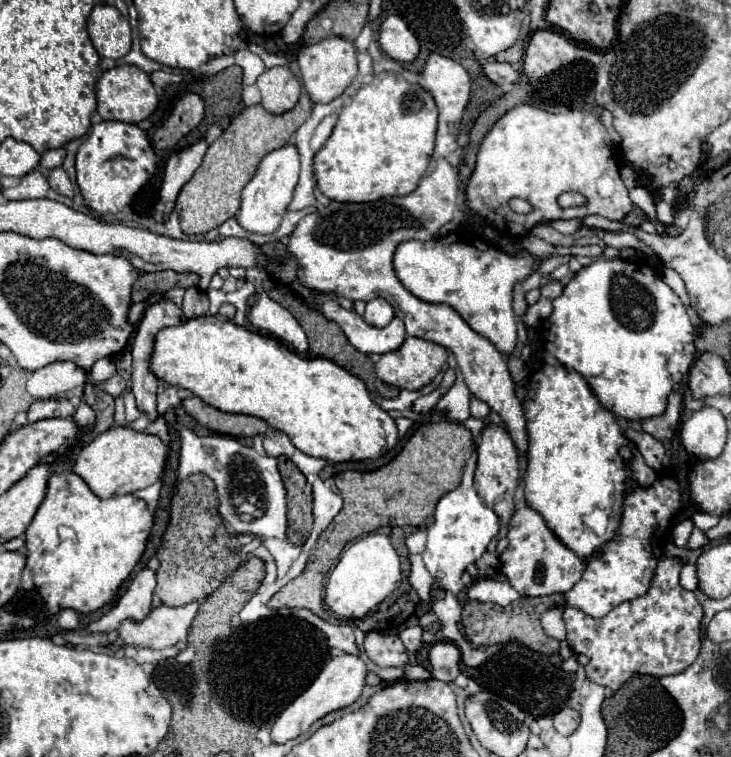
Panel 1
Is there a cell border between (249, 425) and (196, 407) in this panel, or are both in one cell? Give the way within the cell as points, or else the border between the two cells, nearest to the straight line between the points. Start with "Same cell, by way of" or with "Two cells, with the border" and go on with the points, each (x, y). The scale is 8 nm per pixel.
Same cell, by way of (223, 418)

